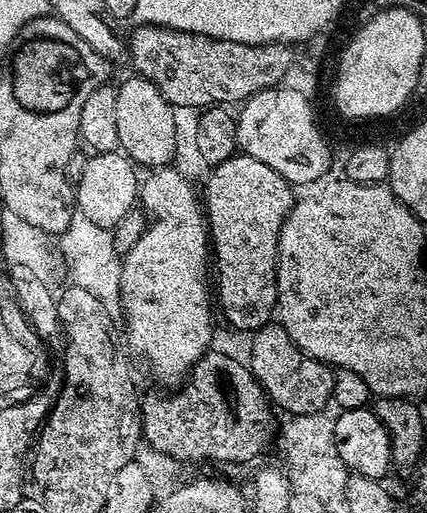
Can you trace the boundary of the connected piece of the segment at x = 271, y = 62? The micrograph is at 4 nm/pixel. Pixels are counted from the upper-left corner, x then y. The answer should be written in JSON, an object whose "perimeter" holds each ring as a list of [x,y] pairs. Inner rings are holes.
{"perimeter":[[[139,25],[129,41],[131,65],[136,74],[152,81],[161,95],[173,107],[195,107],[204,110],[208,107],[223,107],[226,101],[242,103],[254,93],[278,86],[286,72],[296,64],[297,57],[291,54],[292,46],[287,43],[274,45],[245,45],[232,41],[221,41],[218,37],[205,34],[183,33],[179,29],[167,29],[164,25]]]}

